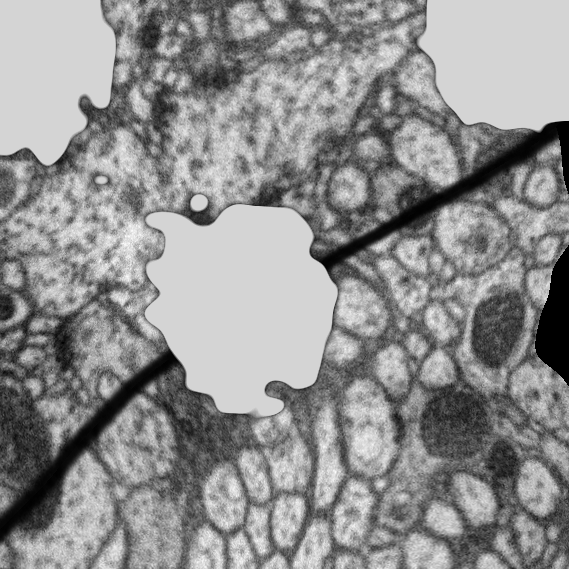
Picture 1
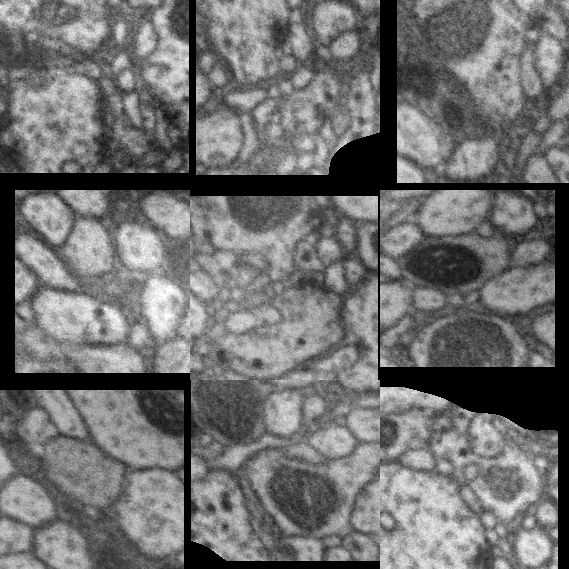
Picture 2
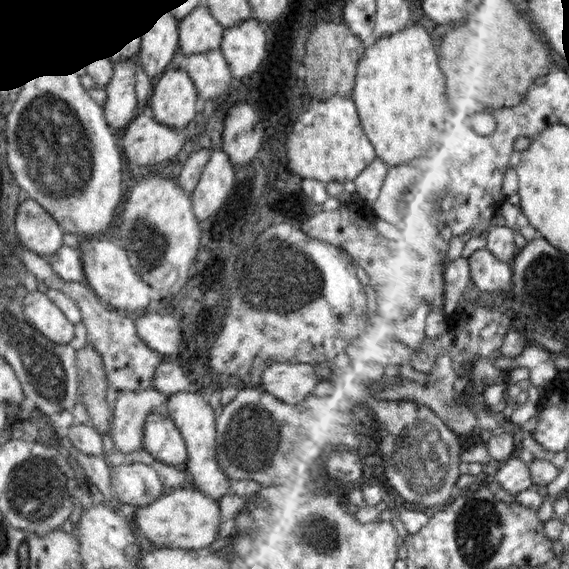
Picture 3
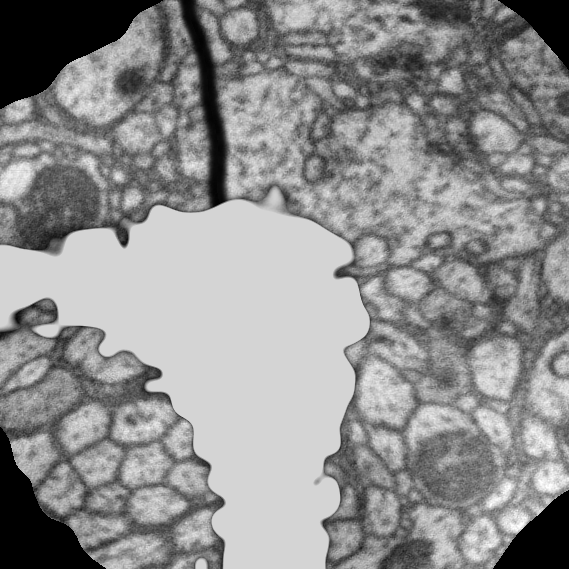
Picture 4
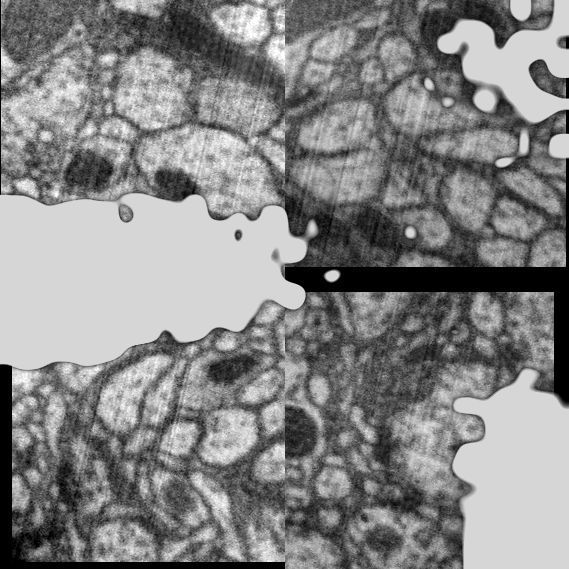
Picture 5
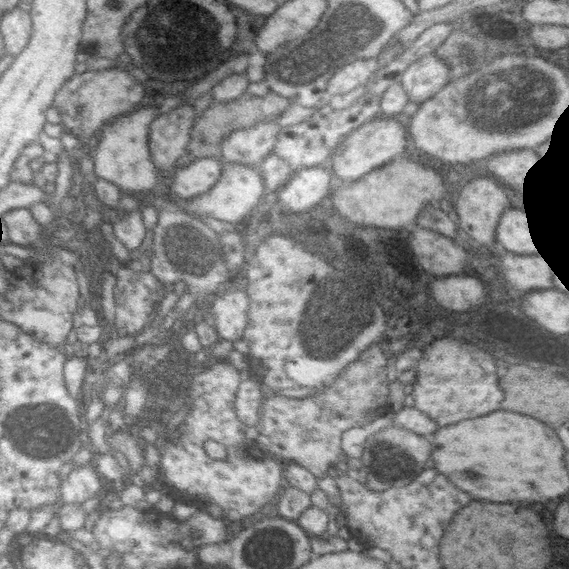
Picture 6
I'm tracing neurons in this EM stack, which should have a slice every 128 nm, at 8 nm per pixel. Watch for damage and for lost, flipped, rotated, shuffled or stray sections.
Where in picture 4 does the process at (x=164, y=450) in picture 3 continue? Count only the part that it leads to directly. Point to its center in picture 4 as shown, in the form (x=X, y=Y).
(x=413, y=286)

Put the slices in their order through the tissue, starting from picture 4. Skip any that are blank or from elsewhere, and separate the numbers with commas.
4, 1, 2, 5, 6, 3

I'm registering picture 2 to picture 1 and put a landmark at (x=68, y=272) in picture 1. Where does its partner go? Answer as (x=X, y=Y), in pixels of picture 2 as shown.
(x=385, y=506)

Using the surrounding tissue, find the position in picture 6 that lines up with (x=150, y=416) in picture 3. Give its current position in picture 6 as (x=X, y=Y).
(x=234, y=162)

